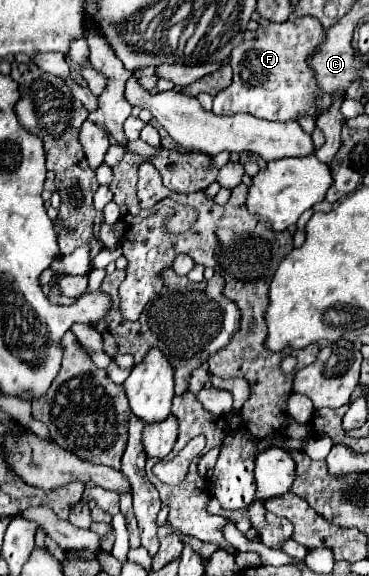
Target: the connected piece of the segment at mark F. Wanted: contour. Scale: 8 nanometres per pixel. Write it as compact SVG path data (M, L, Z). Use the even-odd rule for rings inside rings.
M313 17L285 23L259 23L255 31L245 31L243 41L231 53L233 83L215 95L213 113L228 116L249 113L271 121L295 121L301 113L317 117L313 97L319 85L307 59L323 39L325 29Z

